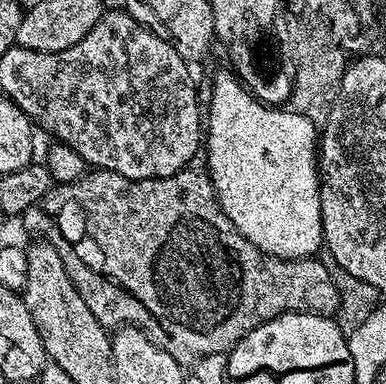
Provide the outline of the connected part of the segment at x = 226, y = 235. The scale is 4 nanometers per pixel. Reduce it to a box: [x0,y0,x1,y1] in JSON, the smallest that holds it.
[72,167,340,365]

